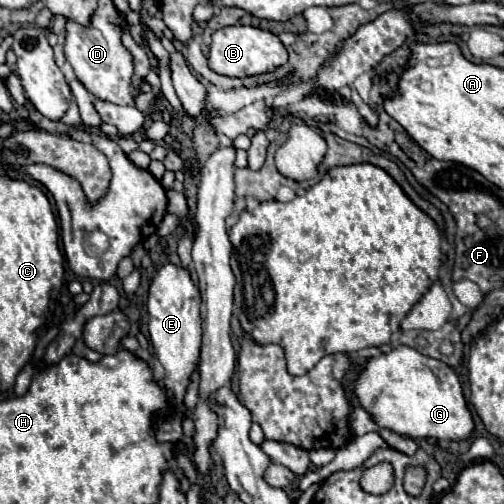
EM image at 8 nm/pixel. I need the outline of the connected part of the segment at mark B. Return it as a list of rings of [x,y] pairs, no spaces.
[[[227,26],[213,34],[207,60],[209,60],[209,68],[215,70],[217,74],[245,78],[245,76],[255,76],[255,74],[267,74],[283,66],[287,62],[287,50],[281,44],[281,40],[271,32],[265,32],[253,26]]]

